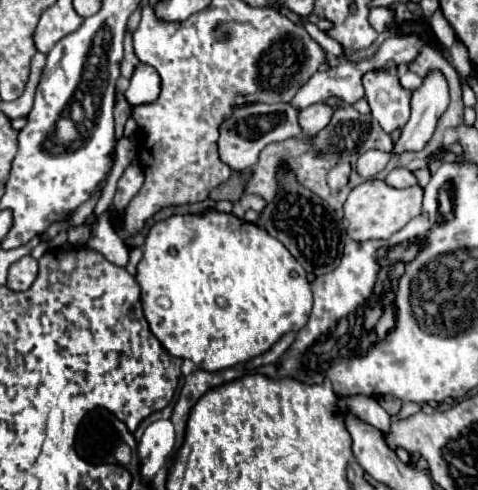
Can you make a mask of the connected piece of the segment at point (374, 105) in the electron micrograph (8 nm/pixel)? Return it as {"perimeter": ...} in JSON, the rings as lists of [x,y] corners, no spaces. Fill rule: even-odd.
{"perimeter":[[[373,69],[363,75],[365,99],[369,101],[371,115],[379,121],[385,133],[405,127],[409,119],[411,91],[401,87],[395,71]]]}

